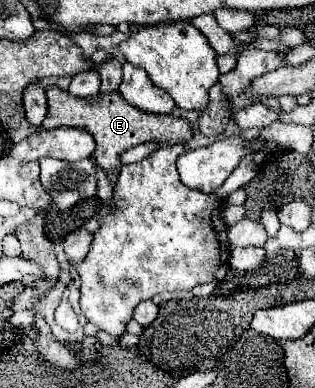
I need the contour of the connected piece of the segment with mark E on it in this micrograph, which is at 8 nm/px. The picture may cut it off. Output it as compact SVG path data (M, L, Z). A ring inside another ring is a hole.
M59 88L47 90L47 104L49 112L43 122L43 128L61 128L61 126L75 126L87 130L95 142L95 162L105 172L119 172L121 168L121 152L145 144L145 142L157 142L157 144L175 144L175 142L189 142L193 138L191 124L185 118L173 116L173 114L147 114L139 108L133 108L119 92L113 94L99 94L95 98L73 98L69 92Z

